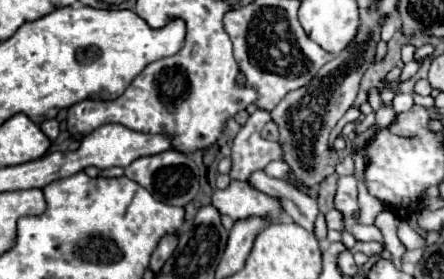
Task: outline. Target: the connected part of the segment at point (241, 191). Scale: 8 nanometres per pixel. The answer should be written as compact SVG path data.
M231 180L231 184L225 190L215 190L213 206L221 214L231 216L233 220L249 216L277 218L281 212L281 204L277 198L259 192L249 182L235 182L235 180Z

